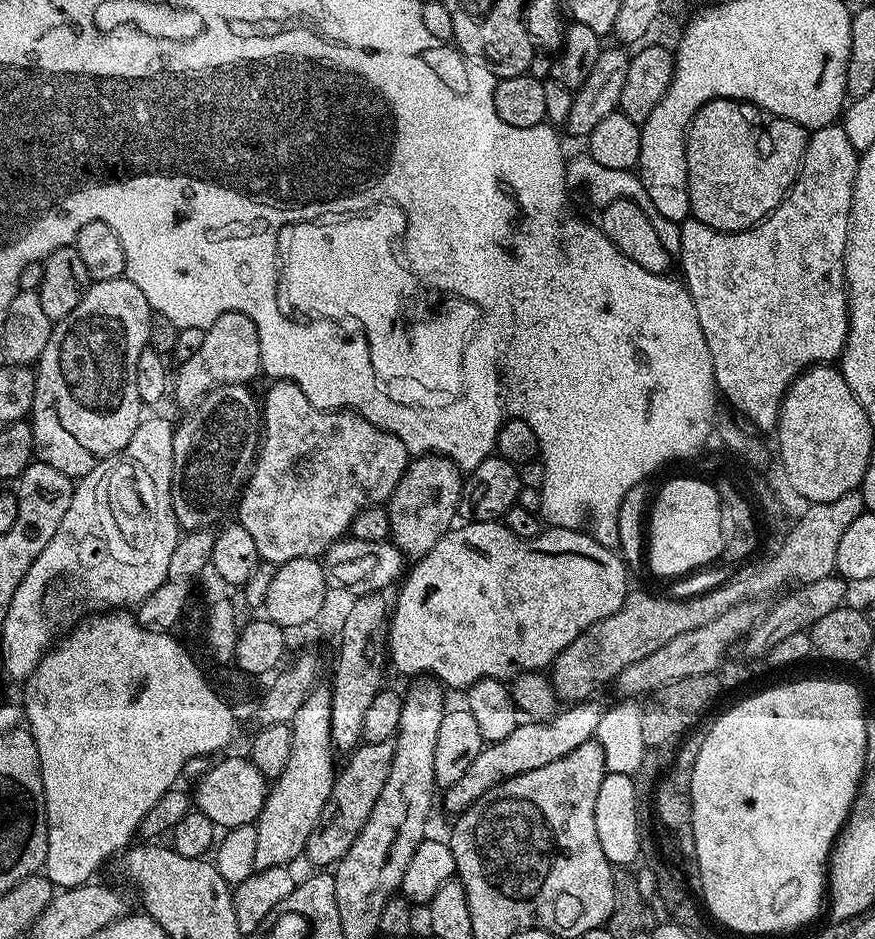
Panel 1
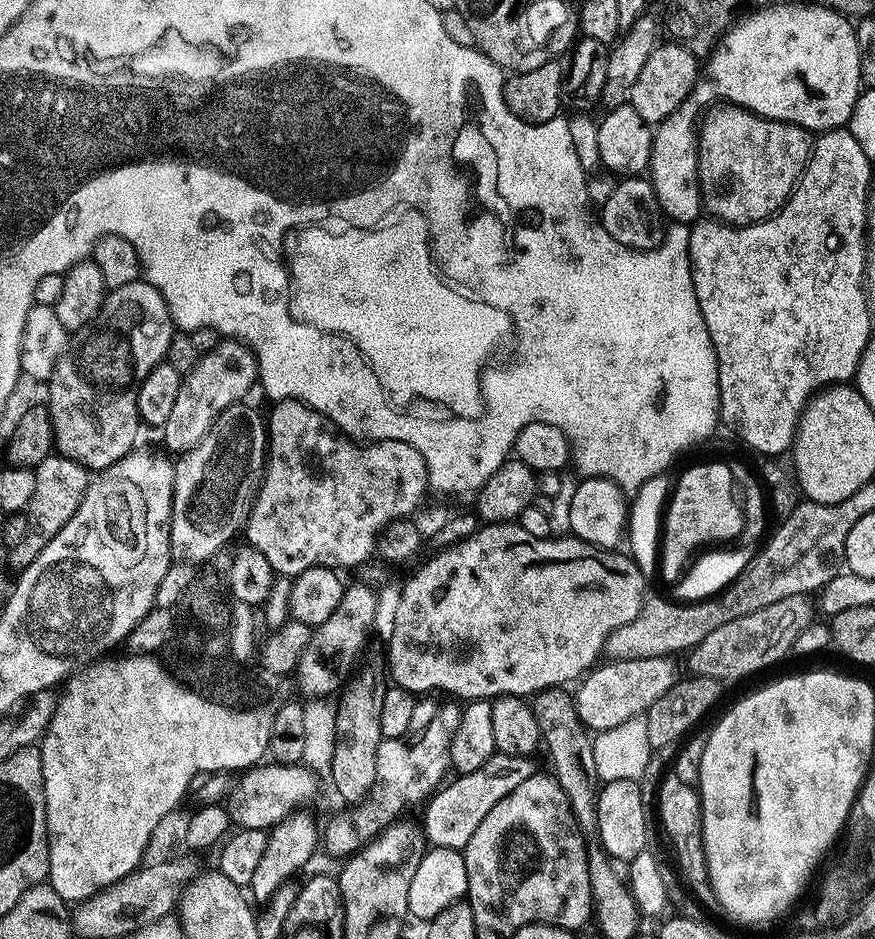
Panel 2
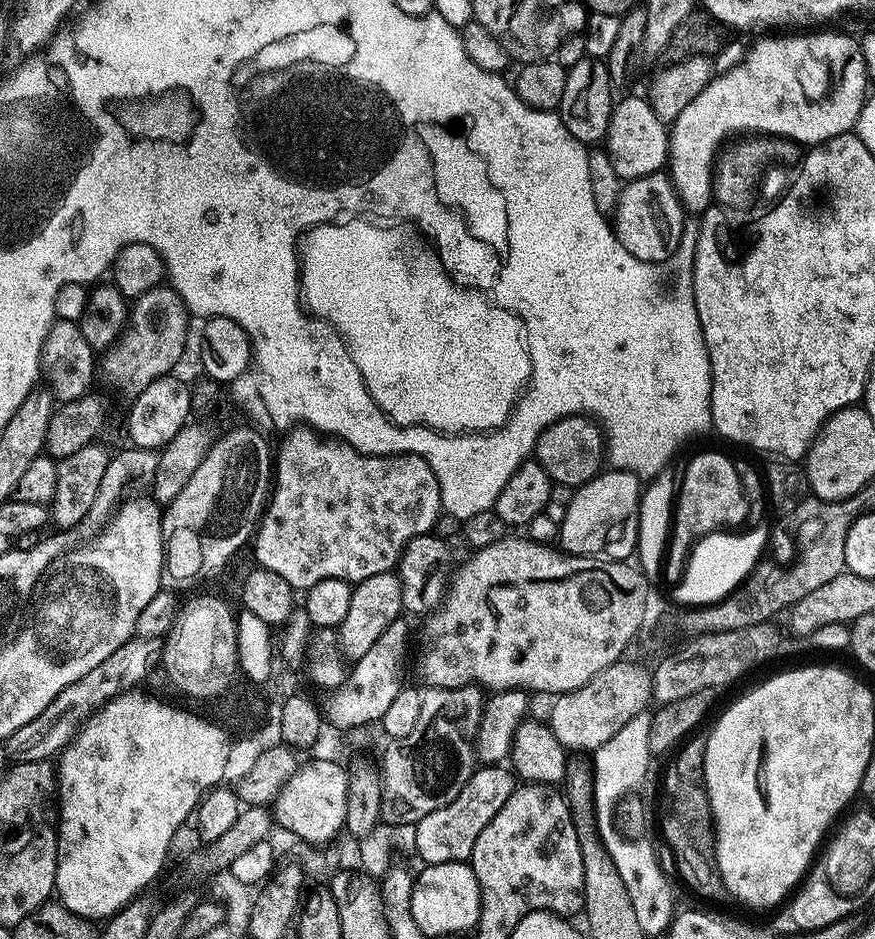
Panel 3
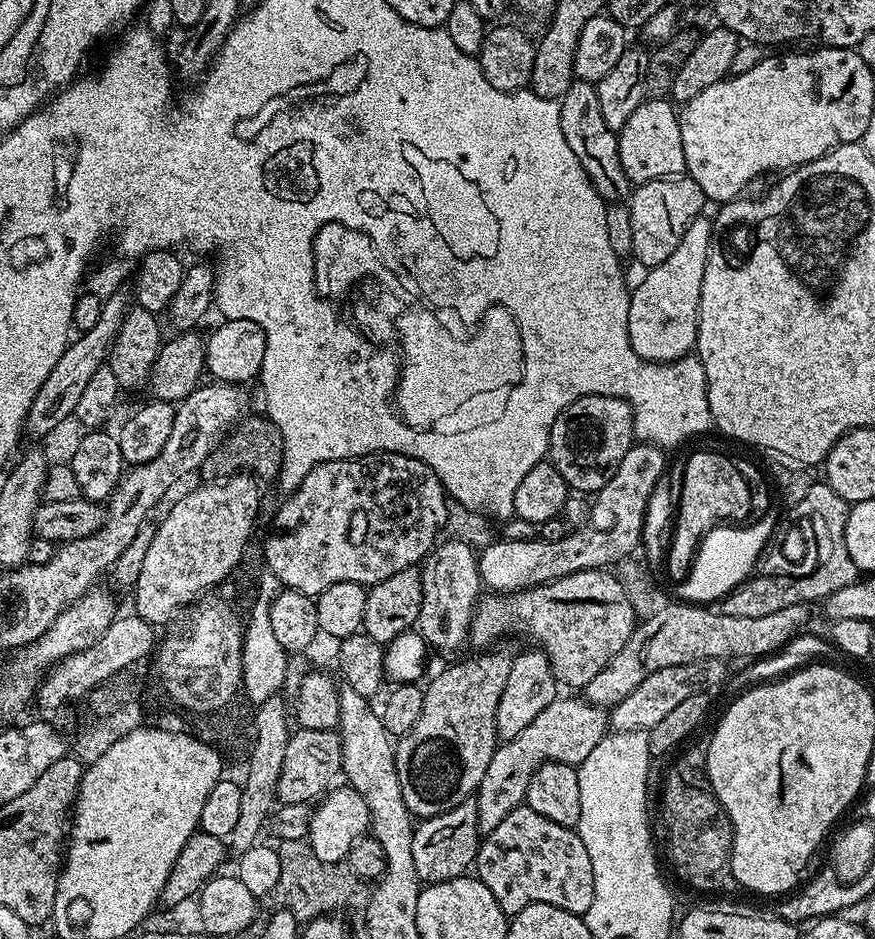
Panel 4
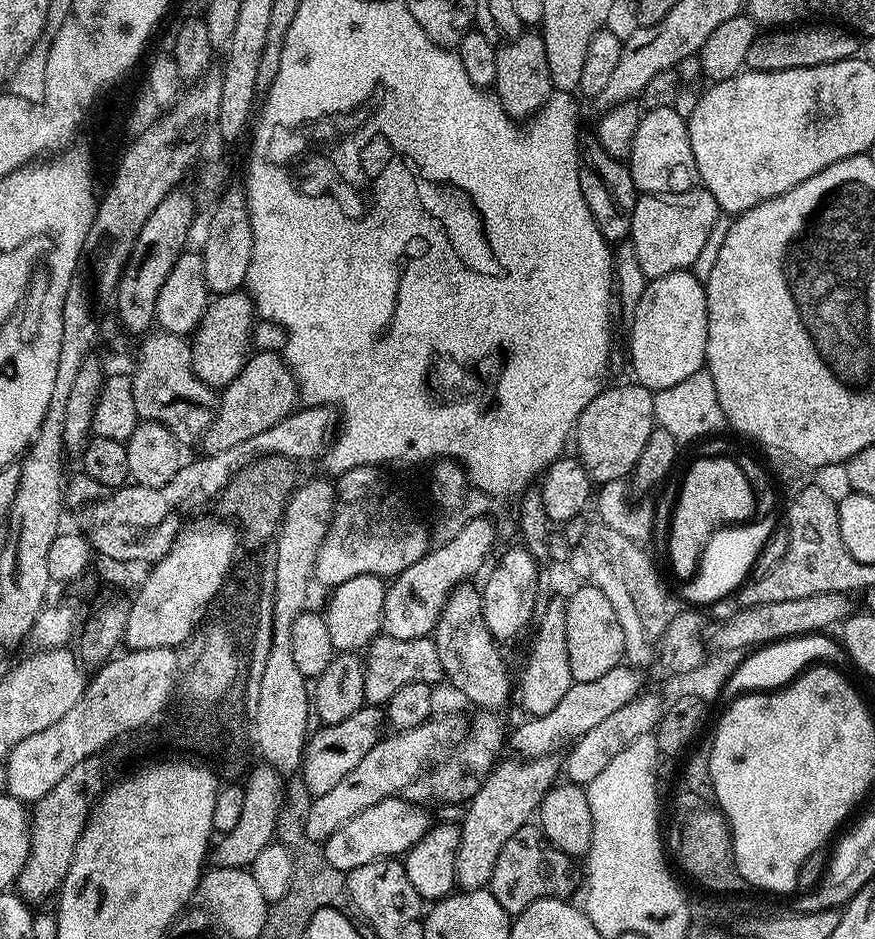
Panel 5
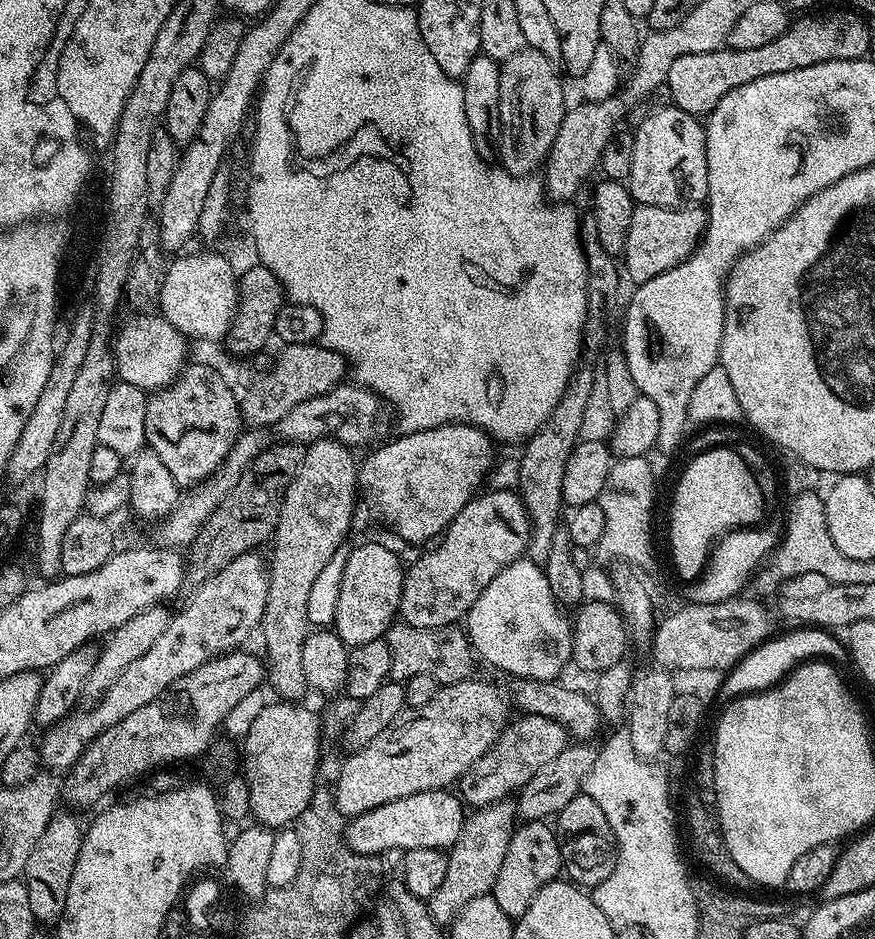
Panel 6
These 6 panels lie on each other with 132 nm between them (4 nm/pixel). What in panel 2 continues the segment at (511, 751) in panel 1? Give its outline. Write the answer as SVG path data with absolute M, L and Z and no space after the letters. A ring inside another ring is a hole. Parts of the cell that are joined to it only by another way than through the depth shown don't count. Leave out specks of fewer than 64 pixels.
M497 754L488 759L486 766L473 772L457 775L455 777L457 780L449 779L427 801L426 807L423 809L423 811L425 810L424 832L428 835L429 840L427 843L433 848L464 849L466 842L470 842L474 830L478 830L482 818L486 818L486 814L490 814L490 810L494 810L494 806L498 802L502 802L502 798L506 798L506 794L510 794L510 790L522 786L522 782L526 782L526 778L534 775L532 763L533 761L525 756Z

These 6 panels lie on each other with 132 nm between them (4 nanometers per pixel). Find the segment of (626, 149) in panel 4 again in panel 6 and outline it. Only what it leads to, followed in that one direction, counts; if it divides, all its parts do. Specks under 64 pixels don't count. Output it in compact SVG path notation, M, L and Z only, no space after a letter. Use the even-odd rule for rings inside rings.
M678 107L658 108L634 128L634 162L630 191L636 204L659 208L696 206L708 199L704 124Z

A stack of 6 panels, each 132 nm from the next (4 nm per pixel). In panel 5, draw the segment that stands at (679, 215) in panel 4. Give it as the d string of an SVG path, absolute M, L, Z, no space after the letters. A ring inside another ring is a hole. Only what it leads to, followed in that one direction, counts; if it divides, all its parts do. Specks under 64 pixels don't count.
M696 190L691 193L692 204L679 204L679 199L665 198L644 194L637 199L634 206L634 222L632 223L632 234L630 241L634 246L634 251L638 256L638 263L642 268L642 274L648 280L656 280L659 276L665 276L671 272L683 273L683 268L688 268L704 252L704 247L708 244L708 239L712 236L712 231L716 228L716 223L722 219L722 213L718 202L714 202L714 194L703 190Z

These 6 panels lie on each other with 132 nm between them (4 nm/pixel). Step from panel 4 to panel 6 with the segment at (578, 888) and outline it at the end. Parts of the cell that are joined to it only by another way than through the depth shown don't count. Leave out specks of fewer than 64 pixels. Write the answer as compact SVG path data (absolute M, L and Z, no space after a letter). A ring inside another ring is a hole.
M532 820L513 831L506 846L506 858L502 858L502 866L498 869L498 878L490 894L498 902L498 906L502 906L502 914L518 918L526 914L538 890L557 879L561 872L560 841L557 840L555 831L545 821Z

